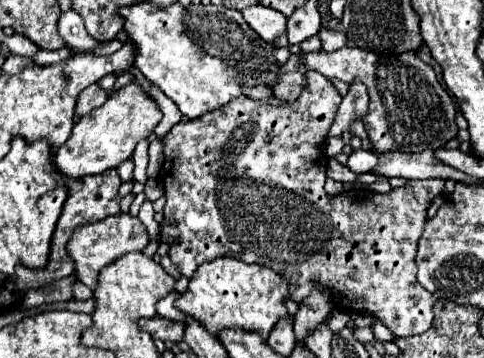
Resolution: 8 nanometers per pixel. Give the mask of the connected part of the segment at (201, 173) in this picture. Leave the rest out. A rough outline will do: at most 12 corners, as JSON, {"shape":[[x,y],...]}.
{"shape":[[341,95],[233,99],[163,137],[161,243],[321,283],[395,337],[445,179],[329,197]]}

